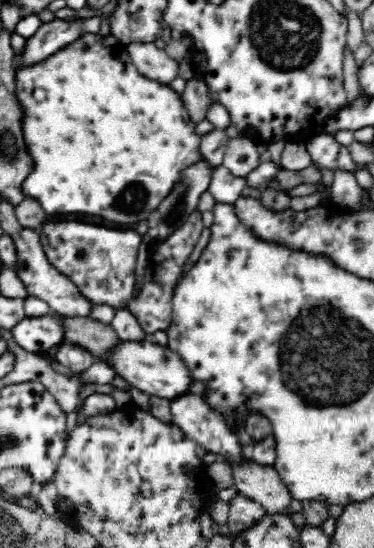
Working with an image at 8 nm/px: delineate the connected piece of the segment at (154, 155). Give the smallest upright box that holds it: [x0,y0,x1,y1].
[16,33,205,223]

